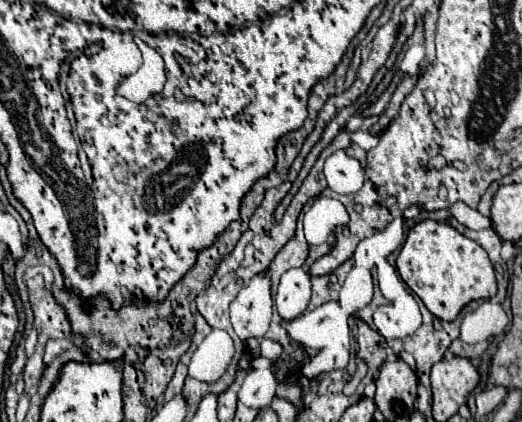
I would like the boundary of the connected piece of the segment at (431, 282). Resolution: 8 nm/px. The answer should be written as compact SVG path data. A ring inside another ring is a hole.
M423 220L417 222L409 234L405 244L401 246L401 252L397 256L397 272L403 278L403 282L423 300L423 304L427 306L427 310L437 316L439 320L445 322L453 322L459 312L463 310L463 306L467 306L473 300L489 300L497 294L497 282L495 282L495 272L493 266L489 262L487 252L473 240L465 238L463 234L459 234L453 226L445 224L445 222L435 222L435 220Z

